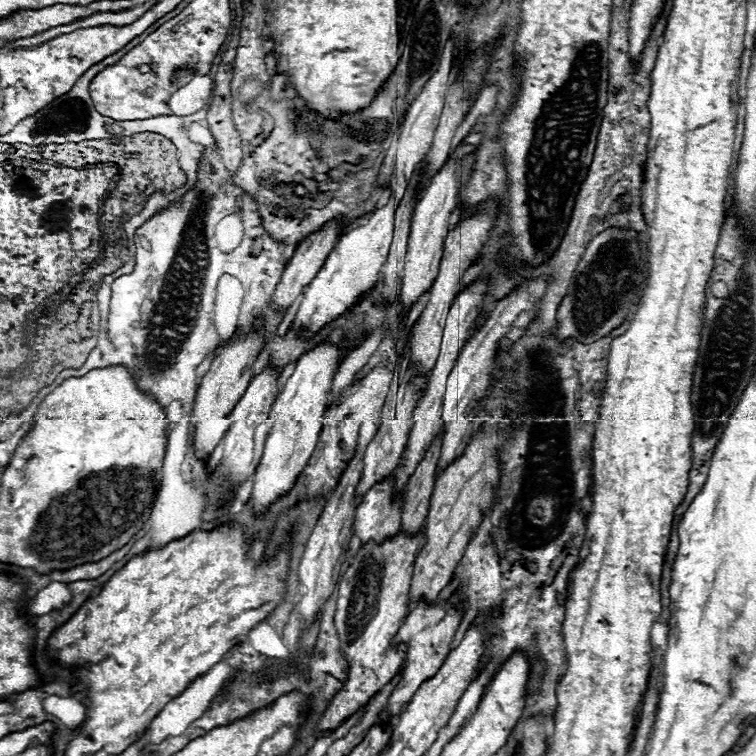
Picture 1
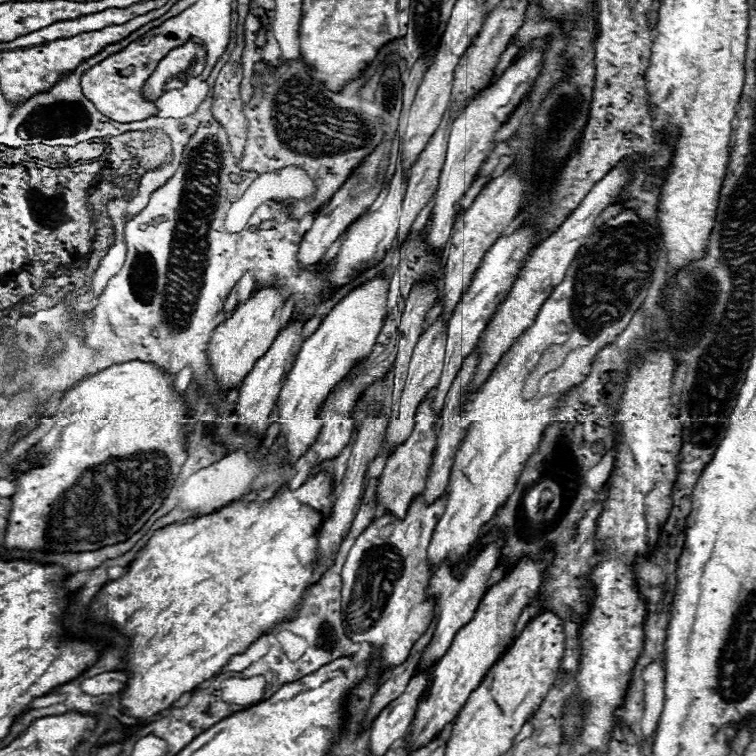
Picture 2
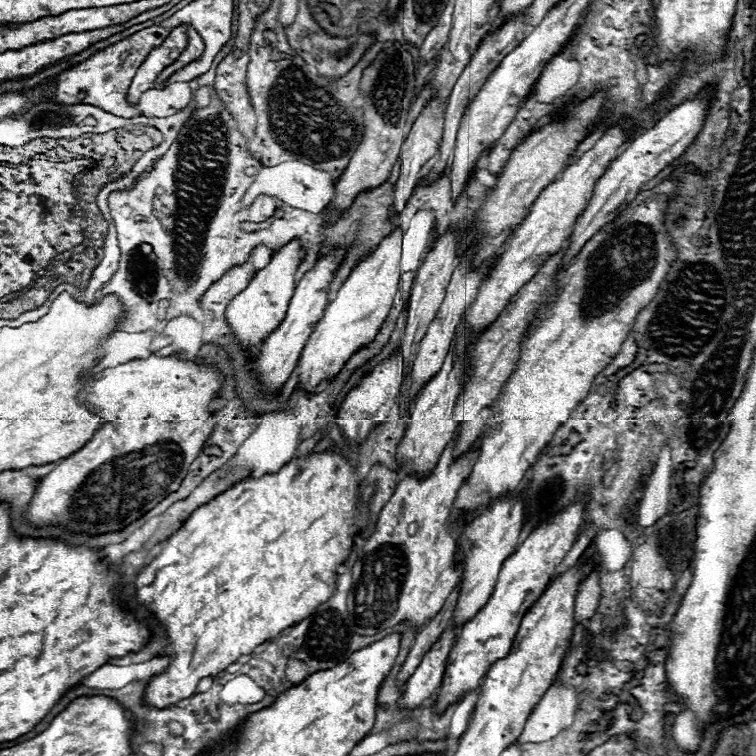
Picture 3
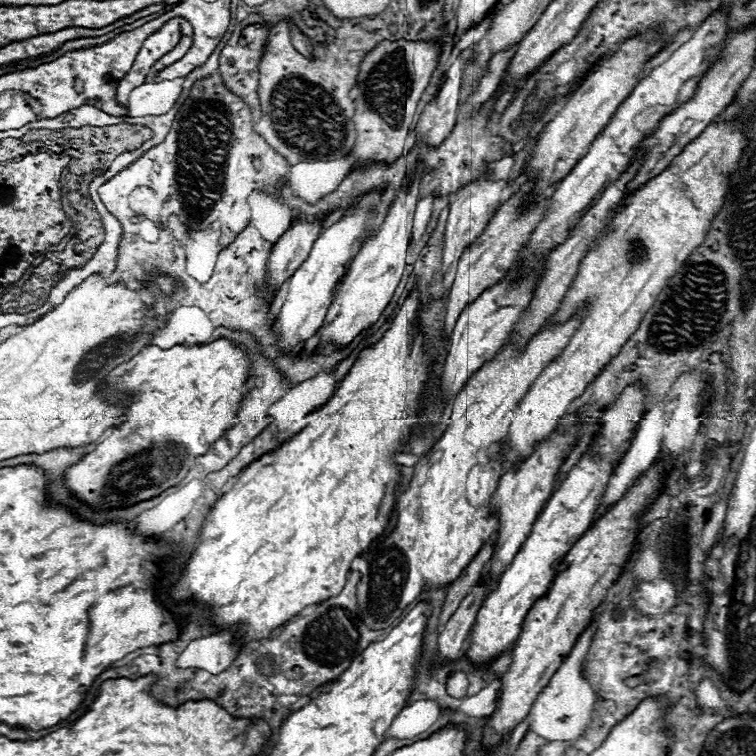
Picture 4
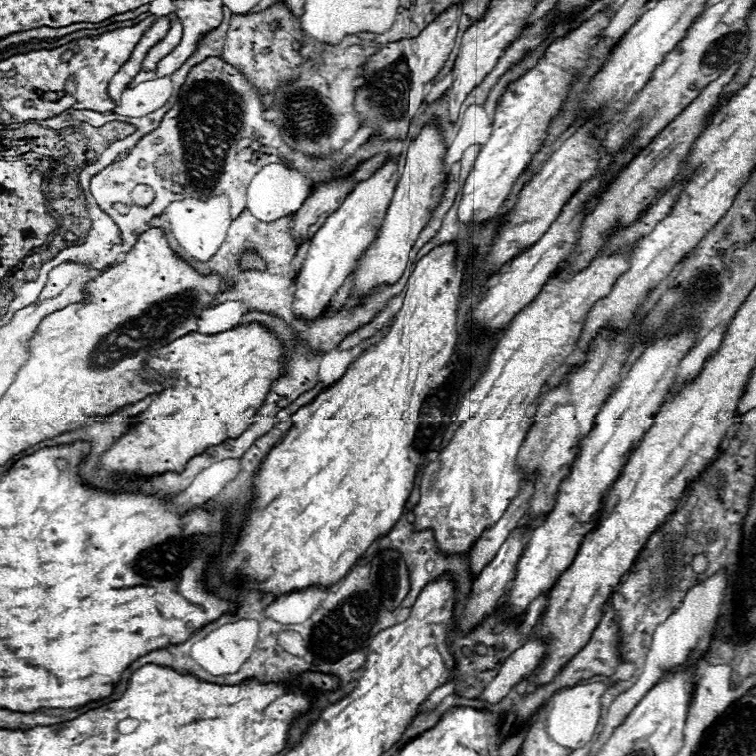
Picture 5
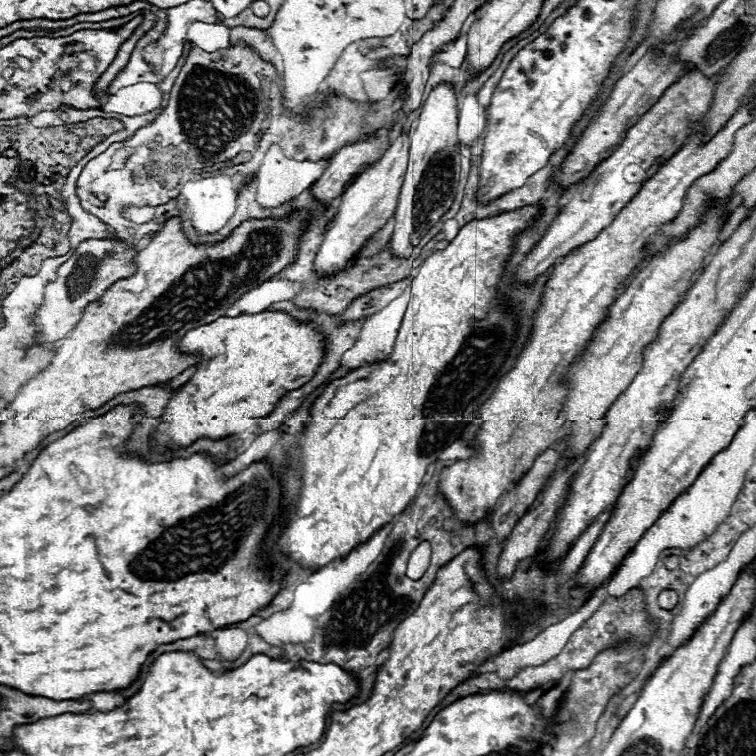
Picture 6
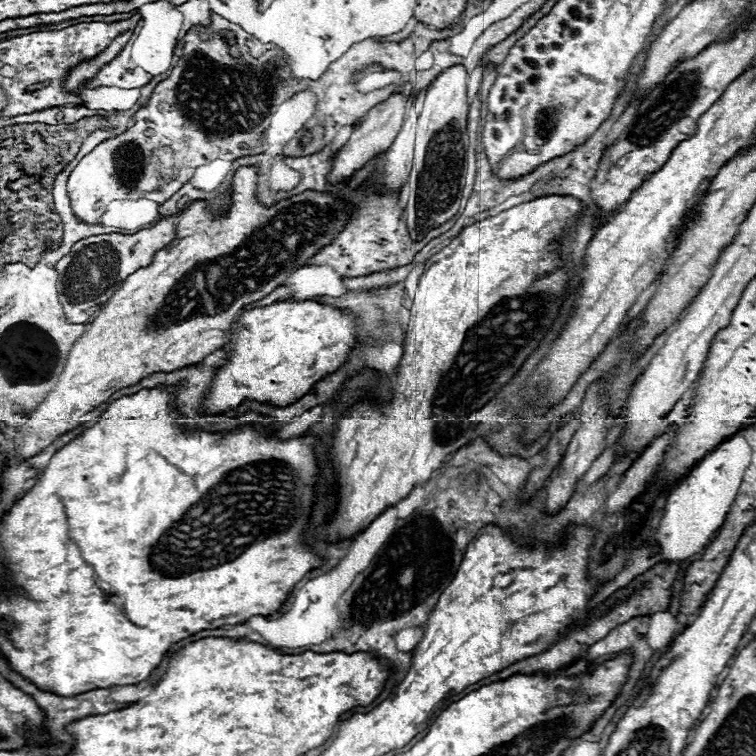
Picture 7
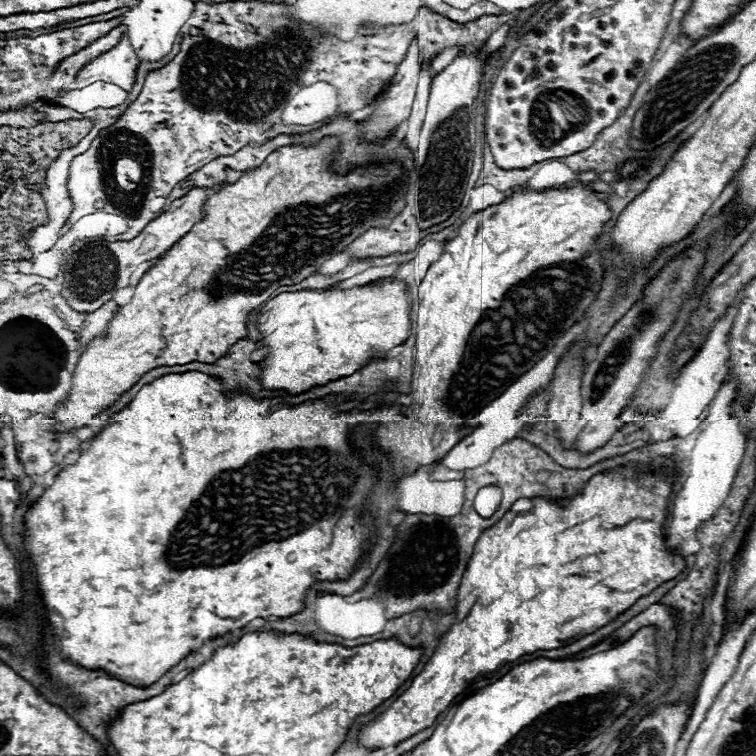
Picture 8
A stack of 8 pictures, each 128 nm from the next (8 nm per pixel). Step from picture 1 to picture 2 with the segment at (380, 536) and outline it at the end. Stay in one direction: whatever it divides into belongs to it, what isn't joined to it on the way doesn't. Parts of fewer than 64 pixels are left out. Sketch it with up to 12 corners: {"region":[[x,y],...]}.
{"region":[[432,394],[416,412],[408,440],[386,460],[378,516],[404,520],[424,492],[440,422]]}

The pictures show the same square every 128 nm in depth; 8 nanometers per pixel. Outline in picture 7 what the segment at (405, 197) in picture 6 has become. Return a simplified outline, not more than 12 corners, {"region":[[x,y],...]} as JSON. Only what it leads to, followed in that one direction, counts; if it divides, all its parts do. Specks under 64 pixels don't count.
{"region":[[466,68],[418,116],[404,220],[412,240],[460,208]]}

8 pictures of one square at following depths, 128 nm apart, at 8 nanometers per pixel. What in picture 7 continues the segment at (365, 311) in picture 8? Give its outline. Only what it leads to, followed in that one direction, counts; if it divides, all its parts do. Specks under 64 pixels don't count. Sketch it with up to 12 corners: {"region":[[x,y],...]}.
{"region":[[278,300],[234,322],[198,416],[288,406],[336,372],[352,318]]}

